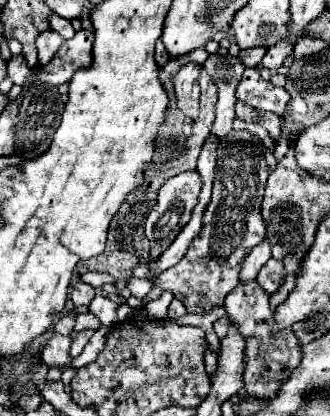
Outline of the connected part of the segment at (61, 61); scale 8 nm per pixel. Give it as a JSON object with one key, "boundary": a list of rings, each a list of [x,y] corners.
{"boundary":[[[81,29],[75,33],[73,39],[63,41],[61,49],[57,51],[57,57],[47,67],[41,67],[33,81],[43,81],[51,85],[61,85],[65,81],[71,81],[75,71],[87,69],[93,61],[91,53],[93,45],[93,31],[91,29]]]}

